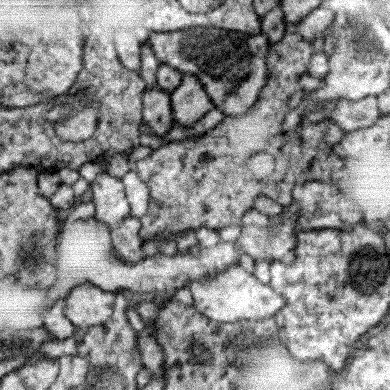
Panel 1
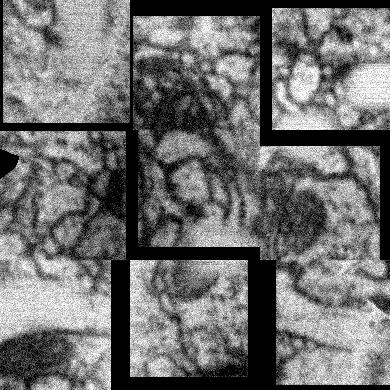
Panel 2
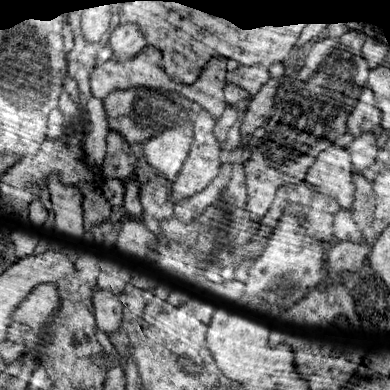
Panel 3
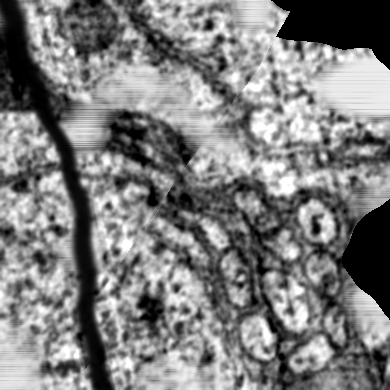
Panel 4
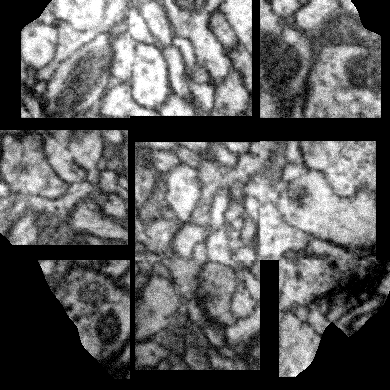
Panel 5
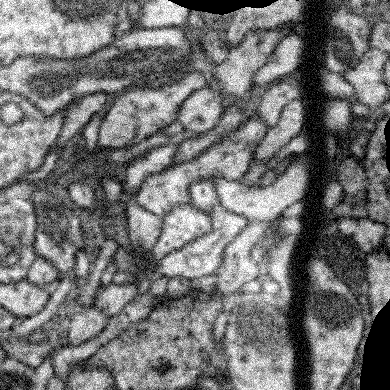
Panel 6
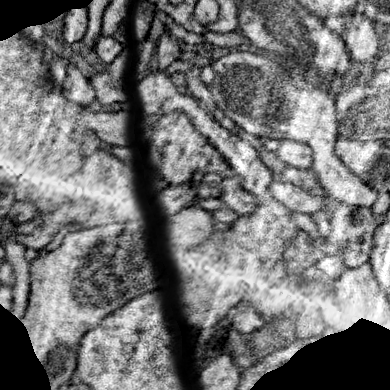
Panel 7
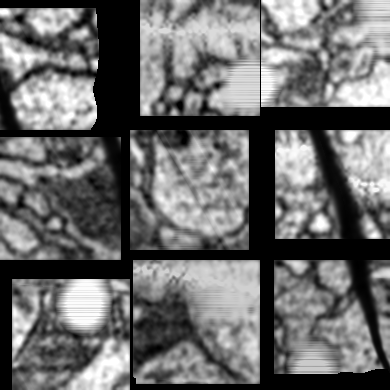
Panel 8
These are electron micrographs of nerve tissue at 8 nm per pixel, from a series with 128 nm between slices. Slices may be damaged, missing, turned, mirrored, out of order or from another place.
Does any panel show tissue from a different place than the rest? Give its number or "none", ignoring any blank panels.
4

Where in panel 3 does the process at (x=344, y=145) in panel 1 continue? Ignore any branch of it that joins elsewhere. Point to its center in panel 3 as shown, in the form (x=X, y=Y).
(x=331, y=174)

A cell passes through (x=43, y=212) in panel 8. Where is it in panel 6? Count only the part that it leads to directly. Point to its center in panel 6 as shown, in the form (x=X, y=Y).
(x=198, y=114)

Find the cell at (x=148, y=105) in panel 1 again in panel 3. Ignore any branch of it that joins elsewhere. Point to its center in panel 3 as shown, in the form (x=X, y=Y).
(x=135, y=243)

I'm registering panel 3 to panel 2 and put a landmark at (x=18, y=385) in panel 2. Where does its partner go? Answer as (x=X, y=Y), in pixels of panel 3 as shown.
(x=197, y=149)

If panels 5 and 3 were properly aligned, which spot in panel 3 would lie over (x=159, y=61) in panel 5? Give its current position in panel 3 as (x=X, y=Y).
(x=207, y=183)

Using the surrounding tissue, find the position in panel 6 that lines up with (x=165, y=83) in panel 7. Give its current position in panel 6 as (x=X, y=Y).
(x=96, y=198)

